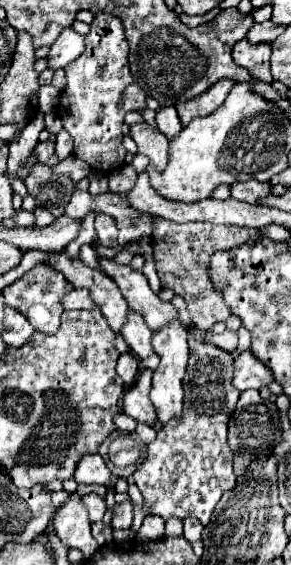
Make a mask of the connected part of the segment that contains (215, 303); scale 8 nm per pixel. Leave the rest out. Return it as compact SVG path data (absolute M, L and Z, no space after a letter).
M154 218L154 234L152 234L152 248L154 248L154 264L160 276L162 288L174 290L174 294L182 296L188 304L188 312L192 322L200 330L210 330L216 322L224 322L230 316L228 306L224 304L222 296L212 288L208 278L208 264L210 256L216 250L230 250L250 240L260 240L260 232L256 228L240 228L240 226L216 226L204 222L188 222L188 224L174 224L162 218Z

